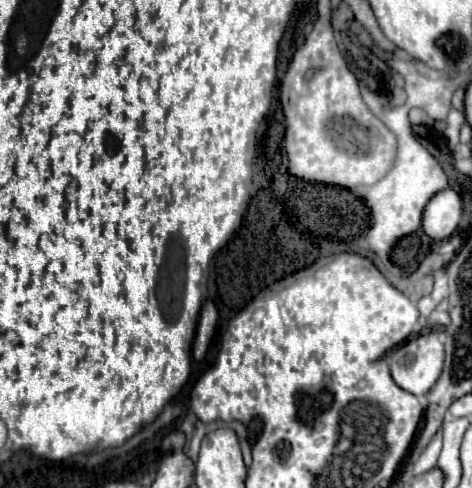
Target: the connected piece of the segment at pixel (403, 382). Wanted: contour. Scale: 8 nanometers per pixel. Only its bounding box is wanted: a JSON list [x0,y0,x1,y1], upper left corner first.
[389,333,443,397]

